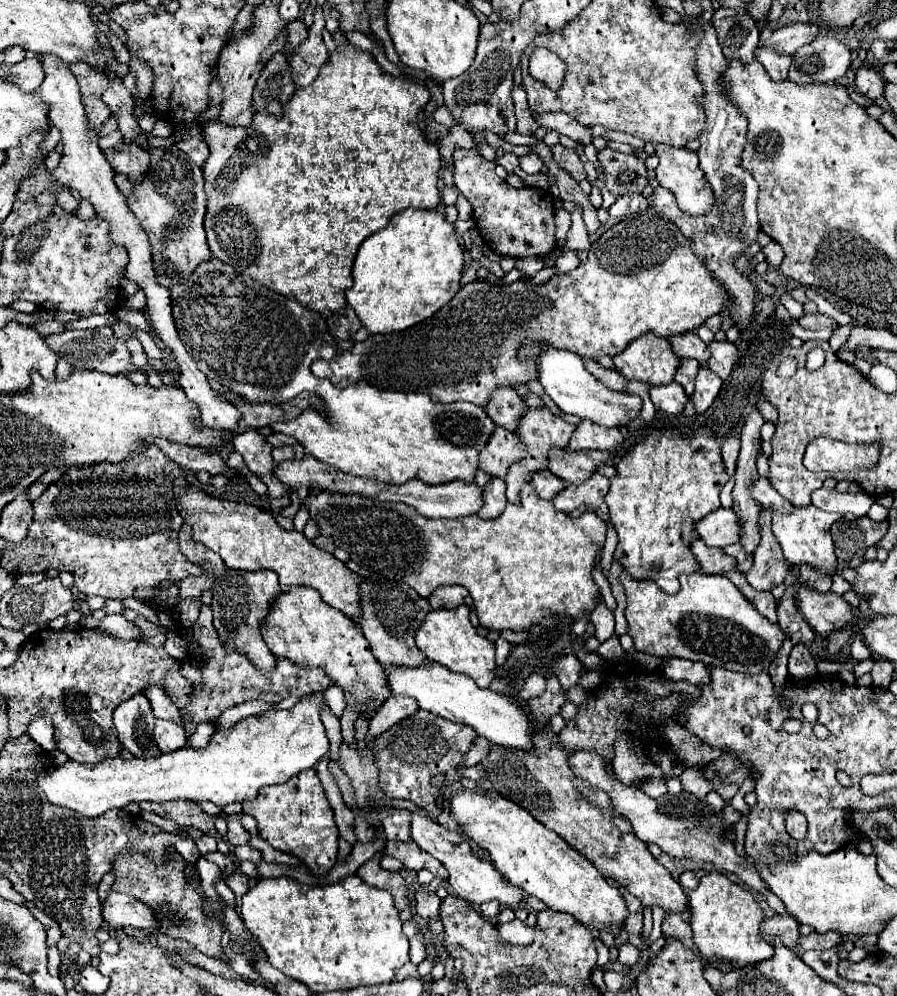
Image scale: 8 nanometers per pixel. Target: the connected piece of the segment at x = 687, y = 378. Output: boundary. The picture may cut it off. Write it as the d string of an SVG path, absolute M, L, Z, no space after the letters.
M684 360L684 362L680 362L680 366L676 370L676 376L674 376L674 380L678 384L682 384L682 388L688 396L692 396L692 392L694 392L694 374L696 374L696 370L698 370L696 360Z

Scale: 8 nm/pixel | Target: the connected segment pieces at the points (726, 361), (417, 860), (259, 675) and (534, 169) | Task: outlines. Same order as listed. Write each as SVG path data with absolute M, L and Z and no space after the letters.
M714 340L712 342L712 356L708 360L708 368L724 380L732 372L734 364L736 364L736 358L738 358L738 350L732 342Z
M410 840L410 842L386 842L384 854L398 858L410 870L422 870L422 868L426 868L434 876L448 878L444 866L434 856L426 854L414 840Z
M202 606L198 620L192 624L192 636L186 642L192 658L196 660L196 666L200 668L202 682L192 684L192 692L188 694L188 704L180 708L182 718L186 718L192 724L202 724L202 722L216 722L220 714L232 706L252 702L252 700L262 700L268 704L278 704L280 700L288 696L296 698L306 698L316 692L324 692L330 684L330 676L326 676L324 668L300 668L294 662L286 658L276 658L276 668L272 672L262 670L254 666L244 654L236 650L224 650L218 632L212 626L212 610L210 606Z
M530 152L530 154L526 154L526 156L520 158L520 168L522 168L526 174L538 174L538 172L542 172L544 164L542 164L542 160L540 160L538 154Z

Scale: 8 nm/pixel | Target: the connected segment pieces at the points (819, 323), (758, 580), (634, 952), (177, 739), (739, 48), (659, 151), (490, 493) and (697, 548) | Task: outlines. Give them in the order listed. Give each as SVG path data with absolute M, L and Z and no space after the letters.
M804 314L800 318L800 326L808 330L820 330L820 328L834 328L834 320L830 320L824 314Z
M762 510L762 540L754 552L754 564L746 572L746 580L754 590L770 592L774 586L784 584L788 566L782 550L770 530L770 510Z
M624 942L624 944L620 946L620 950L618 950L618 960L620 960L622 964L626 964L626 966L636 964L636 960L638 960L638 948L634 948L632 944Z
M156 720L154 740L158 742L162 752L172 752L172 750L186 746L186 732L182 726L178 726L170 720Z
M718 8L712 18L712 26L718 32L718 42L728 60L754 60L760 32L758 22L744 8Z
M658 144L656 146L656 156L660 158L660 164L656 168L656 180L660 182L660 186L668 188L674 196L678 206L686 212L686 214L706 214L710 212L712 206L712 190L710 184L704 180L702 170L698 168L698 154L688 150L688 148L674 148L670 144Z
M490 478L490 482L484 486L482 492L484 504L478 510L478 516L488 520L488 518L496 518L498 514L502 514L504 506L506 506L506 496L504 496L504 480L502 478Z
M694 540L690 544L690 552L698 558L698 564L706 574L720 574L720 572L734 570L734 560L730 556L722 554L722 550L708 548L702 540Z

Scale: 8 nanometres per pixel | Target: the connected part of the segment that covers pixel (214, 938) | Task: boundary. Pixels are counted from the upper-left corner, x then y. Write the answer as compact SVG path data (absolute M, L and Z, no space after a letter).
M134 852L120 854L114 860L112 868L112 874L116 878L112 890L132 894L134 898L140 898L144 904L148 904L160 920L162 934L188 940L206 956L222 958L222 946L220 946L222 926L218 926L218 922L210 922L210 918L202 914L202 902L198 902L198 894L194 894L194 890L190 890L190 886L186 886L186 880L182 878L182 866L186 866L186 862L178 852L174 852L174 858L170 858L170 852L166 852L166 860L162 866L154 866L142 854Z

